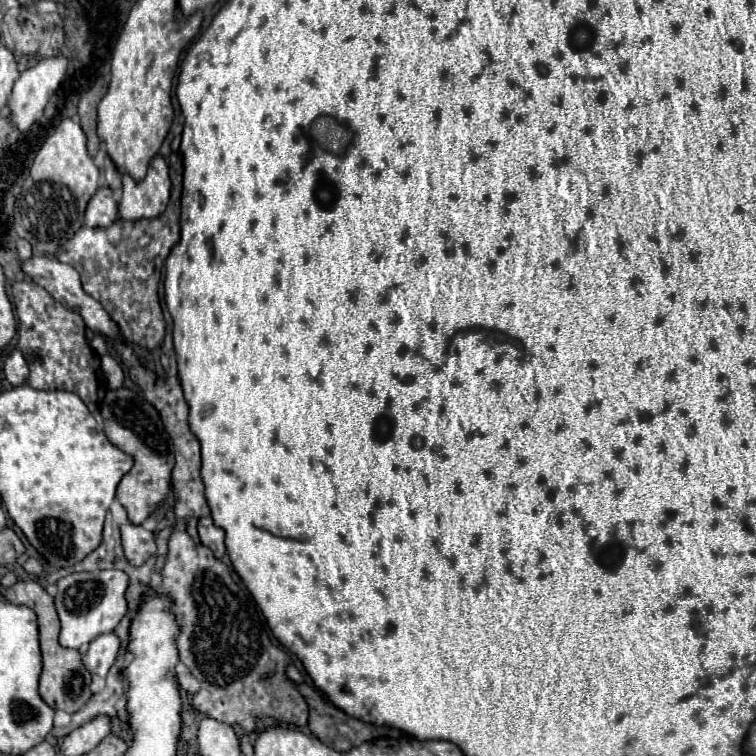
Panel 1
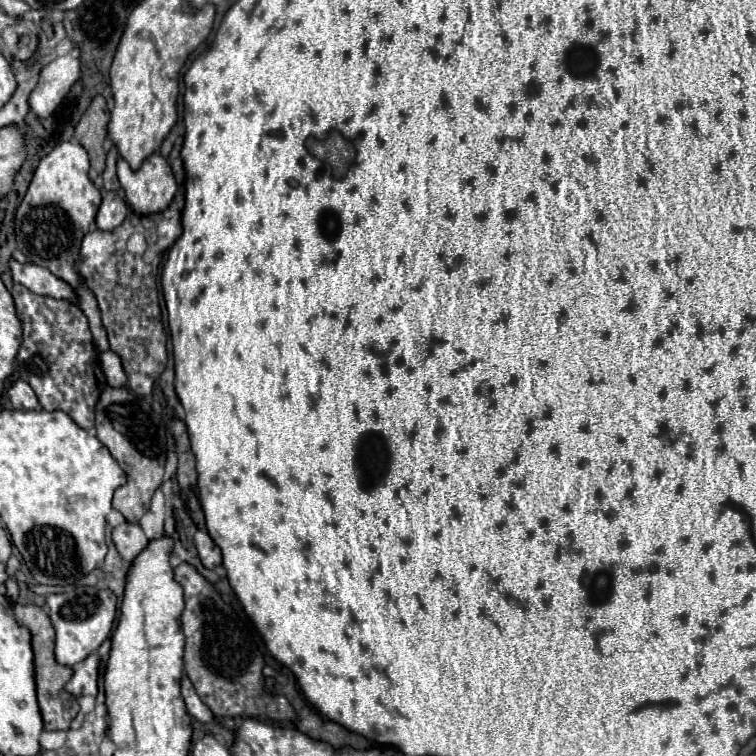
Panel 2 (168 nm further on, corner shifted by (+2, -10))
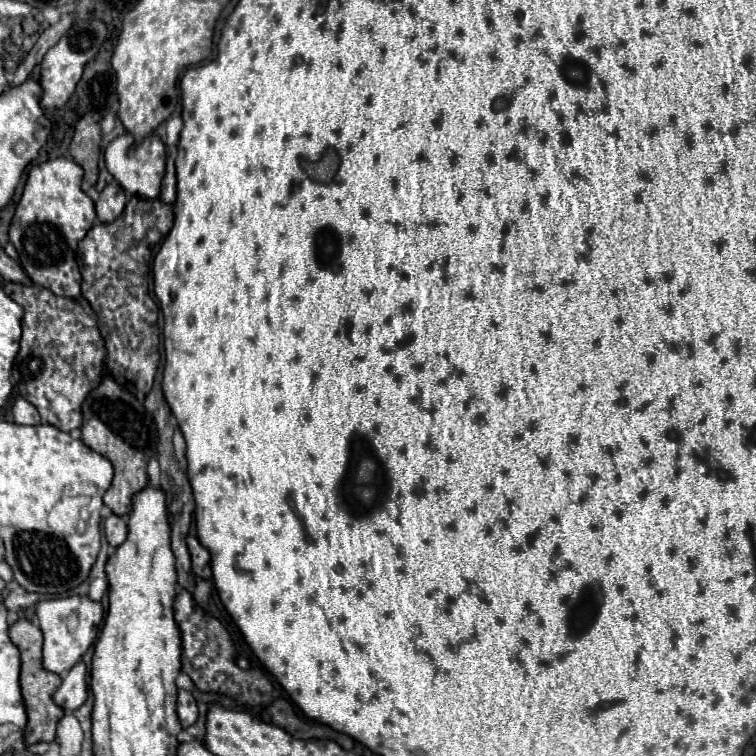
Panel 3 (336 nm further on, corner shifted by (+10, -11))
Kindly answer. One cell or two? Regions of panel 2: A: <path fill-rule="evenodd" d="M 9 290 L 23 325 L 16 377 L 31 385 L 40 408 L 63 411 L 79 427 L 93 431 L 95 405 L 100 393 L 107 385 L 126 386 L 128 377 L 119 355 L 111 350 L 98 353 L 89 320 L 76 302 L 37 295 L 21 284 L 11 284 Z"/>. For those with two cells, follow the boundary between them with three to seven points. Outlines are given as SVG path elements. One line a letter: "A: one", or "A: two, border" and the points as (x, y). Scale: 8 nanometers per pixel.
A: two, border (100, 354), (99, 363), (107, 384)

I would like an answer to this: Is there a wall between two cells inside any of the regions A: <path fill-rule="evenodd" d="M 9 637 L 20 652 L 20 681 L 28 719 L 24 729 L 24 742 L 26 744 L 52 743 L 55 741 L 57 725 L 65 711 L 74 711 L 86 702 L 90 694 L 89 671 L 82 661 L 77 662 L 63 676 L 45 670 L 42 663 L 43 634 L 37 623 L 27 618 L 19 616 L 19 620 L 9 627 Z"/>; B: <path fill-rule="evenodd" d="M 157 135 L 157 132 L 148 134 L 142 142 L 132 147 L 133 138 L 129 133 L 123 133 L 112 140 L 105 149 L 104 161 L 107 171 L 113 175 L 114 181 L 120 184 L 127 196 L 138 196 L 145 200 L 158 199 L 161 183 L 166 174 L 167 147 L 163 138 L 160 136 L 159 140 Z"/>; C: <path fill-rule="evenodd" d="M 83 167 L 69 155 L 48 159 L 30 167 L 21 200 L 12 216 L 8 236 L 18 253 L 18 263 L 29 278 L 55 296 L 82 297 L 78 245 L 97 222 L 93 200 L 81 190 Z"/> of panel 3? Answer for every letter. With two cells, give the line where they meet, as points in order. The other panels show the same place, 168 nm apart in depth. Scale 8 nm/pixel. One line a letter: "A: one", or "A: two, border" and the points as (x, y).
A: two, border (62, 676), (59, 685), (52, 693), (52, 699), (65, 710)
B: one
C: one

